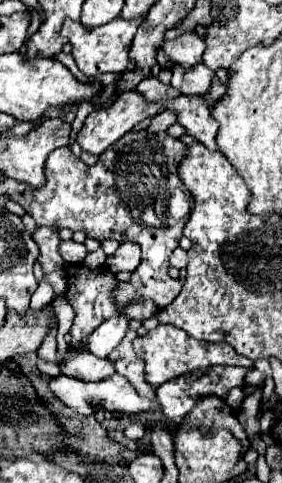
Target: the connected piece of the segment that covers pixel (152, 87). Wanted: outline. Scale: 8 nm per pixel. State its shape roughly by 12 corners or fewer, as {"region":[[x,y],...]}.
{"region":[[154,76],[138,84],[148,102],[172,100],[180,92]]}

